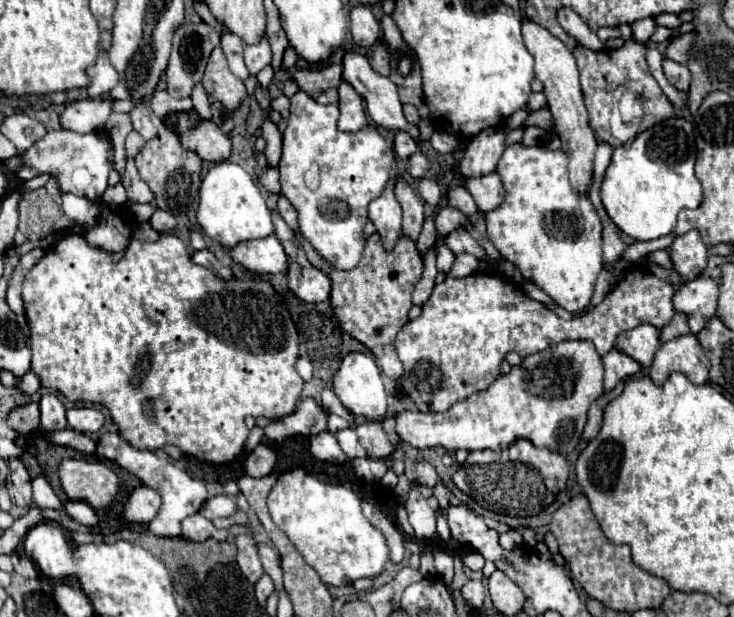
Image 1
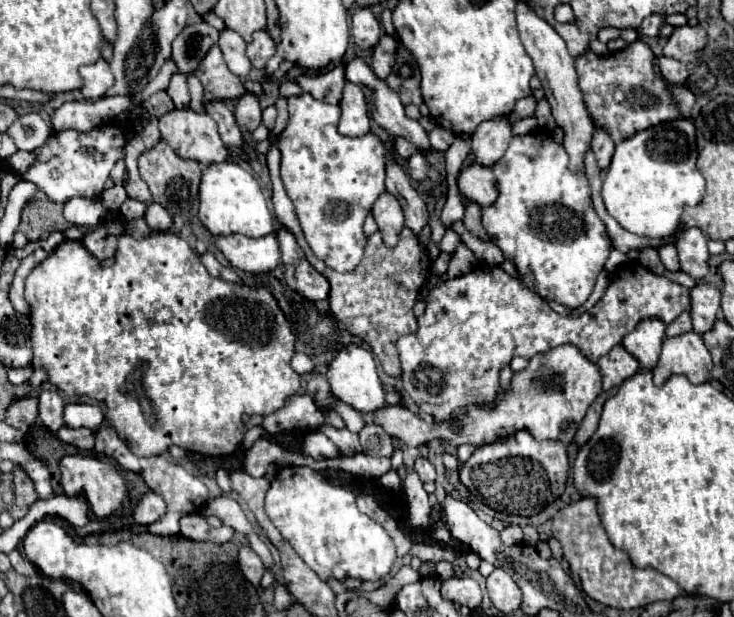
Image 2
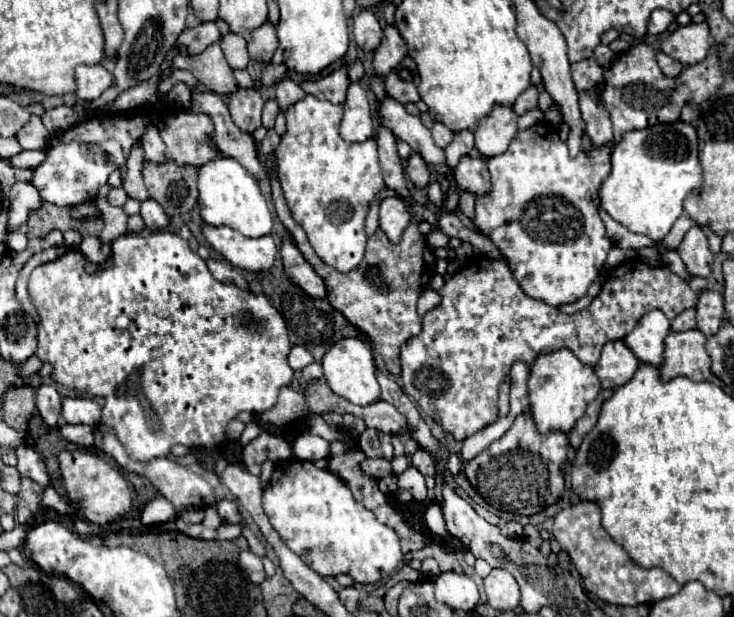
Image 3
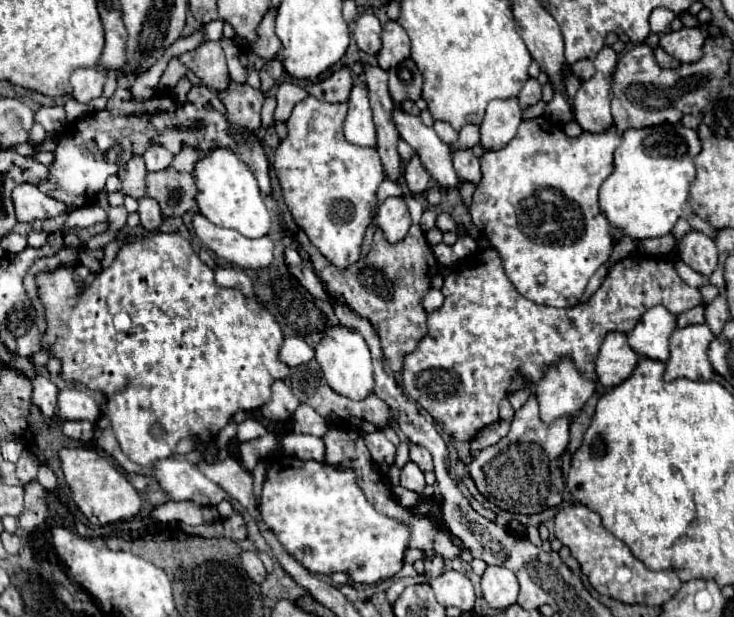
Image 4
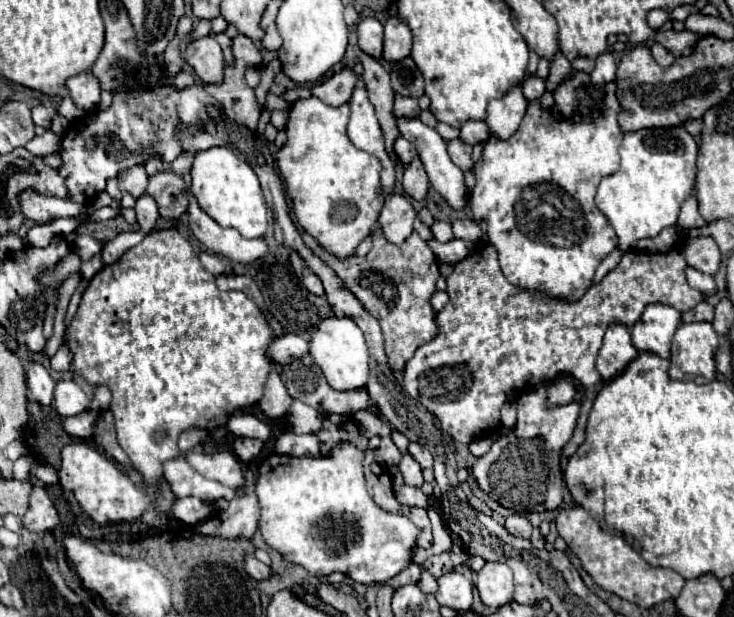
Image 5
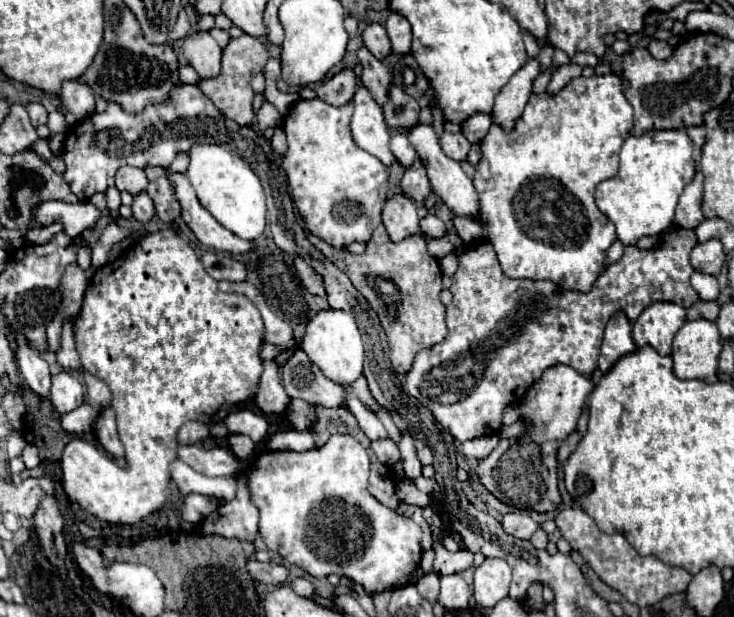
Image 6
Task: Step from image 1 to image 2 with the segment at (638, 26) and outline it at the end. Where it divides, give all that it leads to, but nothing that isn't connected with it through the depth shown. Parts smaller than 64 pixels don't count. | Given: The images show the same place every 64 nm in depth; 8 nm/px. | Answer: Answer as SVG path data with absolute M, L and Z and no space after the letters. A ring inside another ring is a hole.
M652 14L652 16L648 16L648 18L642 22L642 26L638 28L638 34L640 34L640 36L656 36L662 24L664 24L664 22L662 22L662 16Z

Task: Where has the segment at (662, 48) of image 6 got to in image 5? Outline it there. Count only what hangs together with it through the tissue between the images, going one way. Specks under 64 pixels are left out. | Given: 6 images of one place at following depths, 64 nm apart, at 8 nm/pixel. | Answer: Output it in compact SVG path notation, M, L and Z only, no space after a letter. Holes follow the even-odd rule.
M654 44L652 46L652 56L654 56L654 60L660 64L660 66L672 66L674 64L674 56L664 48L664 46L660 46L660 44Z

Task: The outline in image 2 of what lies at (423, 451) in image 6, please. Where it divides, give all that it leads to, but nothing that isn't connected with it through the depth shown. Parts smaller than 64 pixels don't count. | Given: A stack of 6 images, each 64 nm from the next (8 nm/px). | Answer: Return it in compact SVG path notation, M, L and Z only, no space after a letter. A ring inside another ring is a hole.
M418 458L416 460L416 472L422 478L422 482L434 482L436 480L436 470L426 458Z

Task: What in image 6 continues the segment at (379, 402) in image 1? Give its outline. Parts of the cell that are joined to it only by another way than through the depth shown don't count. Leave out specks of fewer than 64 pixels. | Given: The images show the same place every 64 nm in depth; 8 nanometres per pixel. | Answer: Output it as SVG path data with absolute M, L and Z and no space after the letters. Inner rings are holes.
M344 310L318 312L306 326L306 334L302 338L302 350L324 372L324 376L336 382L338 386L354 384L362 376L364 344L362 344L362 334L356 326L356 320L350 312L344 312Z

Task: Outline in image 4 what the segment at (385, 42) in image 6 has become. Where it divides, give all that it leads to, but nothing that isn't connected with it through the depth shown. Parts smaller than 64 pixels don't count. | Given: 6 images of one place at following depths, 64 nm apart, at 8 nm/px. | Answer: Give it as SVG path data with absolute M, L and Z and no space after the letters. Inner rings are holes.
M364 12L356 18L354 40L362 52L376 54L380 50L380 34L382 34L382 26L374 14Z

